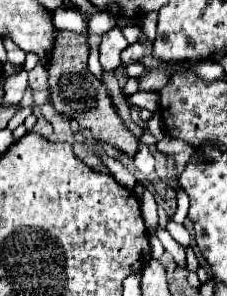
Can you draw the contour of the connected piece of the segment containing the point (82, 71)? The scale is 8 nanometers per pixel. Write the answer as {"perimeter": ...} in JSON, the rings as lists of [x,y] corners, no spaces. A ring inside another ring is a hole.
{"perimeter":[[[56,30],[56,42],[54,42],[54,58],[50,58],[48,66],[48,84],[50,84],[50,102],[56,112],[62,116],[76,120],[80,128],[90,130],[96,140],[108,142],[116,150],[136,156],[140,142],[134,138],[134,134],[122,124],[118,118],[112,100],[108,96],[106,86],[88,72],[88,36],[70,32],[70,30]]]}

